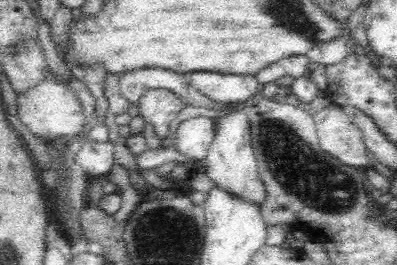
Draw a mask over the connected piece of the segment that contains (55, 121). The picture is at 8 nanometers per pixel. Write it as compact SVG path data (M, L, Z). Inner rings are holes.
M44 78L26 87L24 92L16 94L16 118L26 125L36 136L45 140L61 136L71 137L81 134L85 129L82 118L82 108L78 98L69 86L61 83L56 78Z

